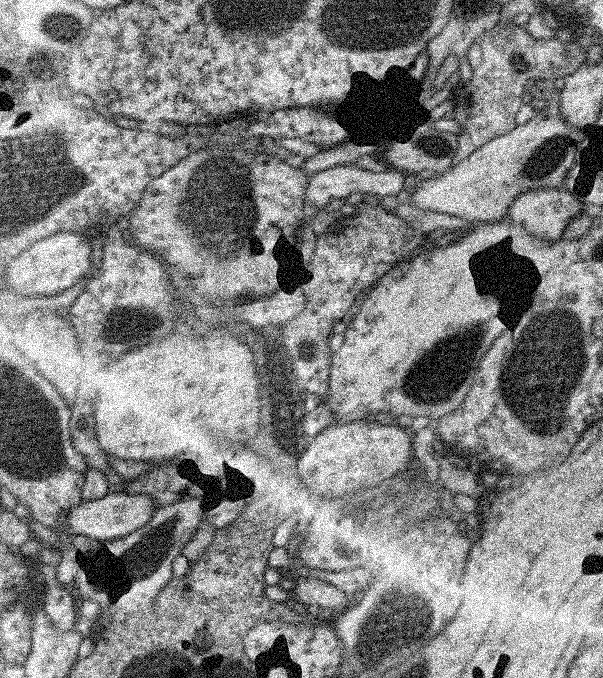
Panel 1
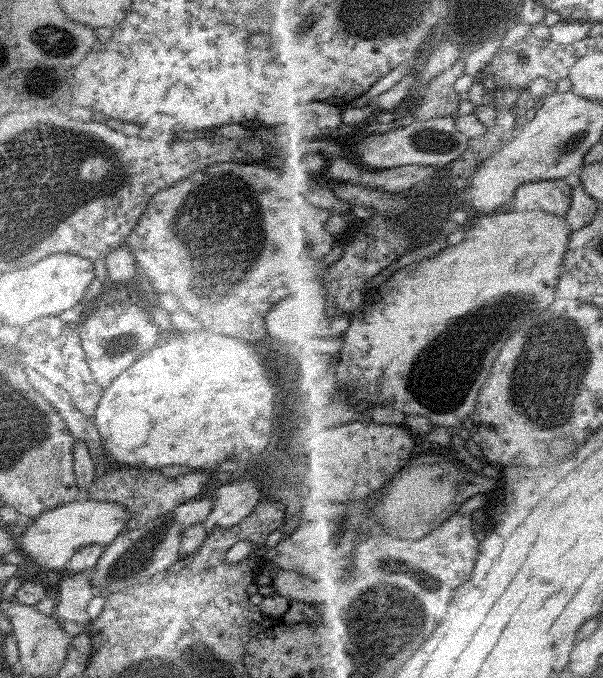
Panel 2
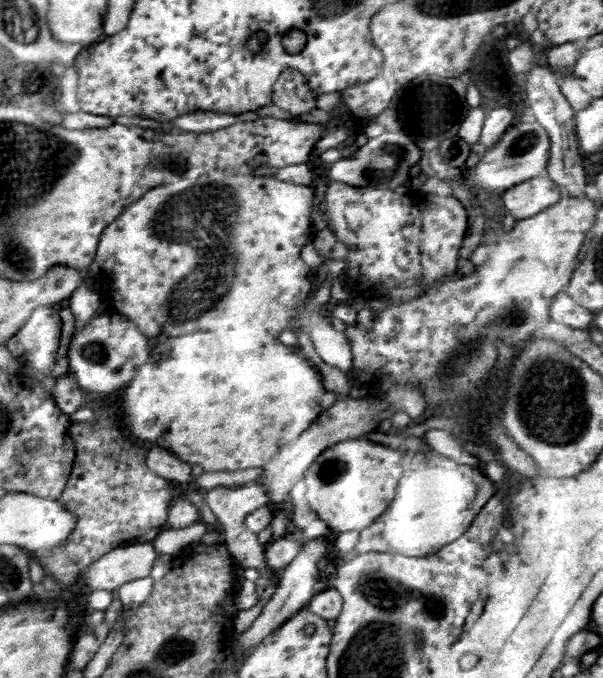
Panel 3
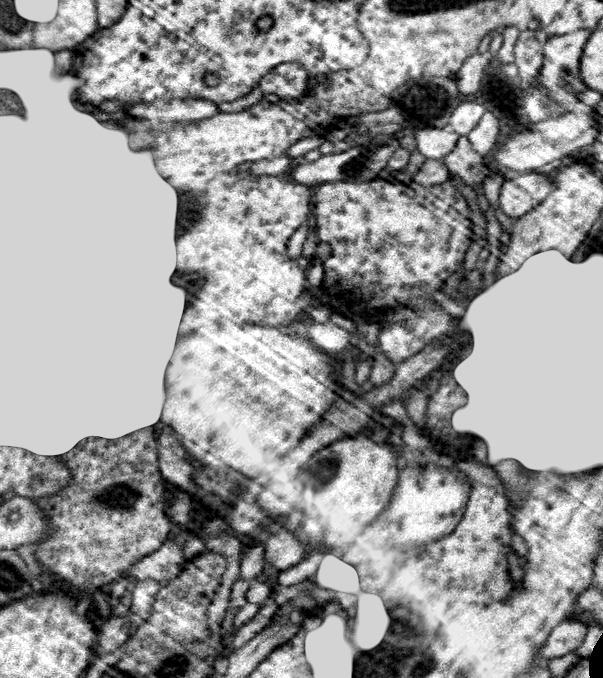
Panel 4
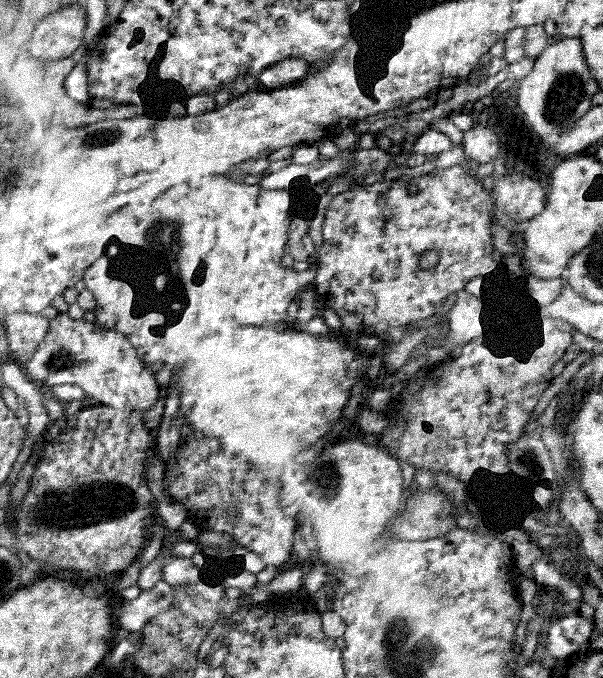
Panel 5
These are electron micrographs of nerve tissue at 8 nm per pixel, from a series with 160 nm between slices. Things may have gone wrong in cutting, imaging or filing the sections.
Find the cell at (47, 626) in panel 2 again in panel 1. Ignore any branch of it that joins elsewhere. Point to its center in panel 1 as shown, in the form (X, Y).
(55, 653)

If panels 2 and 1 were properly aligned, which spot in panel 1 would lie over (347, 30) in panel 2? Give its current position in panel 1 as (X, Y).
(341, 35)

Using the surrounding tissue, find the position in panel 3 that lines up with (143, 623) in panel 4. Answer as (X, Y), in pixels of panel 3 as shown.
(136, 616)

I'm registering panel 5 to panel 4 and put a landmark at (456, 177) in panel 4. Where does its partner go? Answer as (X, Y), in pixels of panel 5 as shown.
(458, 177)

